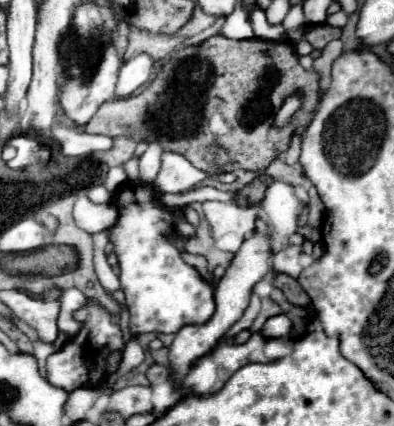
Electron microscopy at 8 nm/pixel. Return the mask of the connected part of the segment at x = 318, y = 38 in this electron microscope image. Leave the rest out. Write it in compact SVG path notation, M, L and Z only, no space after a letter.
M318 24L318 26L306 26L302 38L304 38L306 42L310 42L312 48L322 50L330 40L340 38L340 34L342 34L340 28L334 28L334 26L330 26L330 24Z

